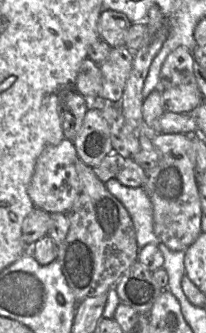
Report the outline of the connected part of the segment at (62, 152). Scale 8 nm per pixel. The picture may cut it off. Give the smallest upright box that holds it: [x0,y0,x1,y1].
[28,138,81,213]

